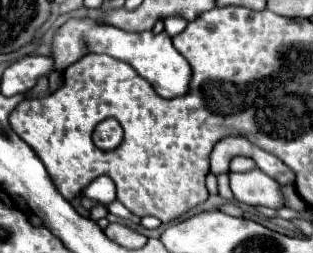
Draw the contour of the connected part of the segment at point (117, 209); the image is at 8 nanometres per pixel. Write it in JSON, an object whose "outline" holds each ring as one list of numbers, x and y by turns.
{"outline":[[113,201,109,207,109,213,113,213,113,215,117,215,117,217,121,217,121,219,127,219,127,221,133,221,133,223,140,223,140,218,137,215,133,215,123,203,119,203,119,201]]}

